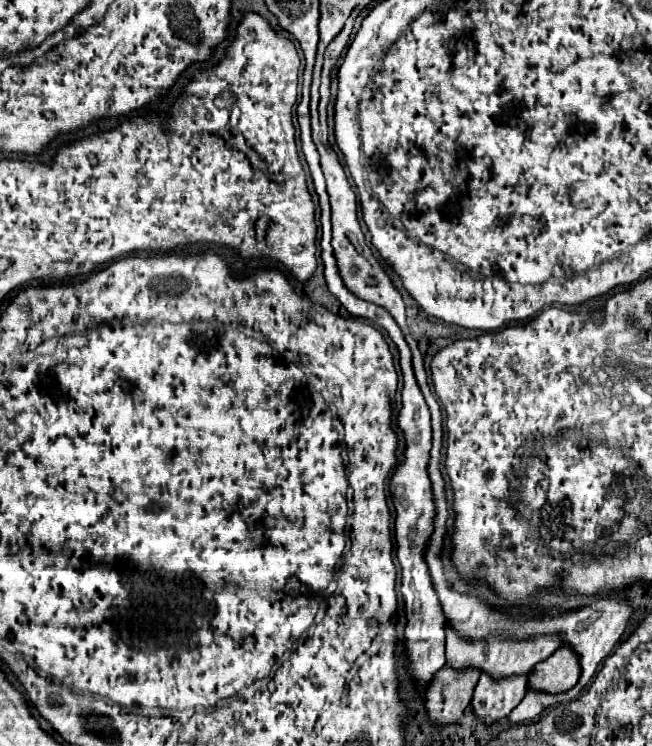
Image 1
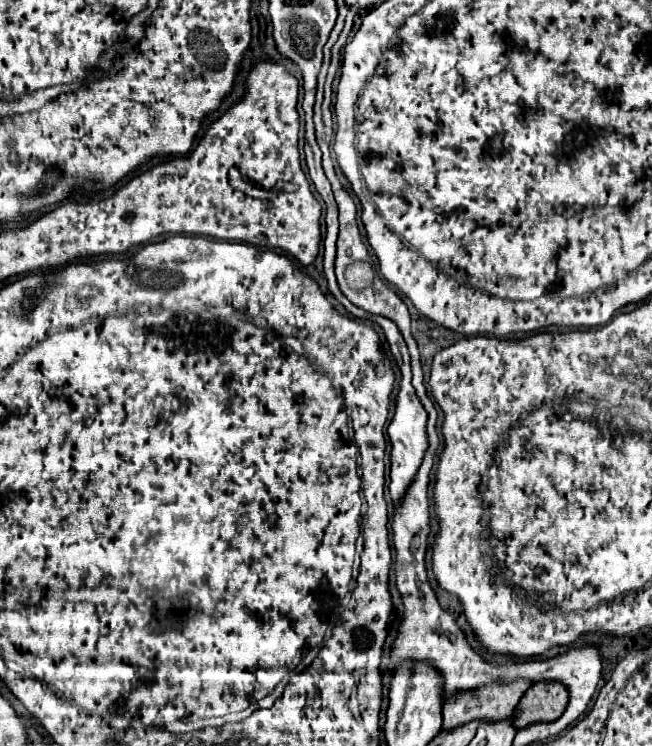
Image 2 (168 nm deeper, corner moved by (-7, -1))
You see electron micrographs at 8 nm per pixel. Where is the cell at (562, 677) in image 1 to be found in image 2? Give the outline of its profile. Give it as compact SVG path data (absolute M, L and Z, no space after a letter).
M557 680L535 682L519 700L513 722L515 728L523 728L533 722L551 722L557 720L569 702L567 688Z

